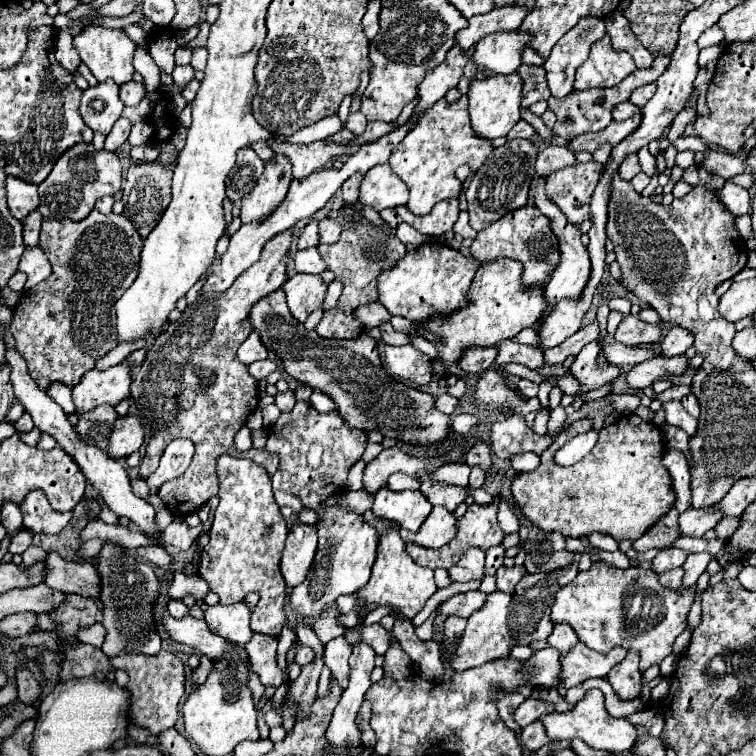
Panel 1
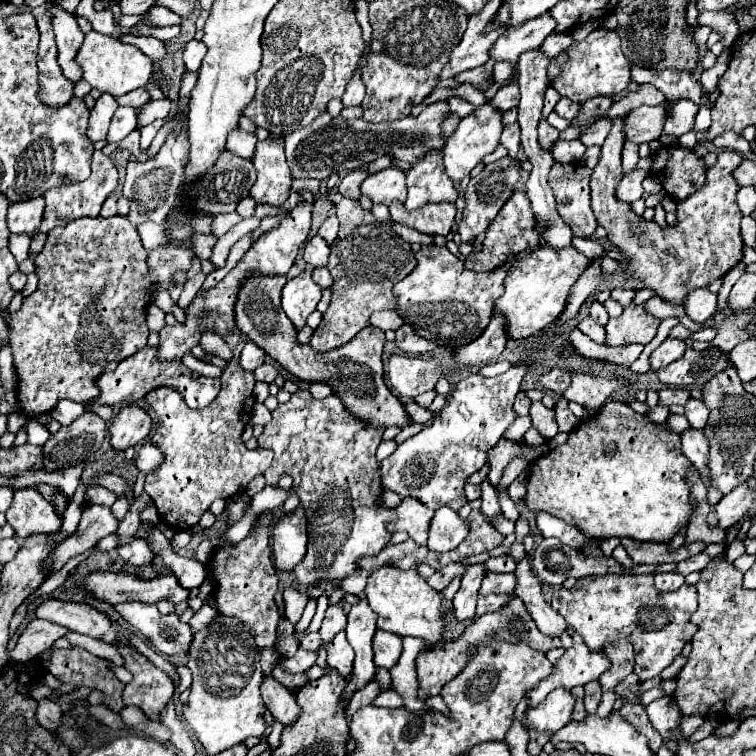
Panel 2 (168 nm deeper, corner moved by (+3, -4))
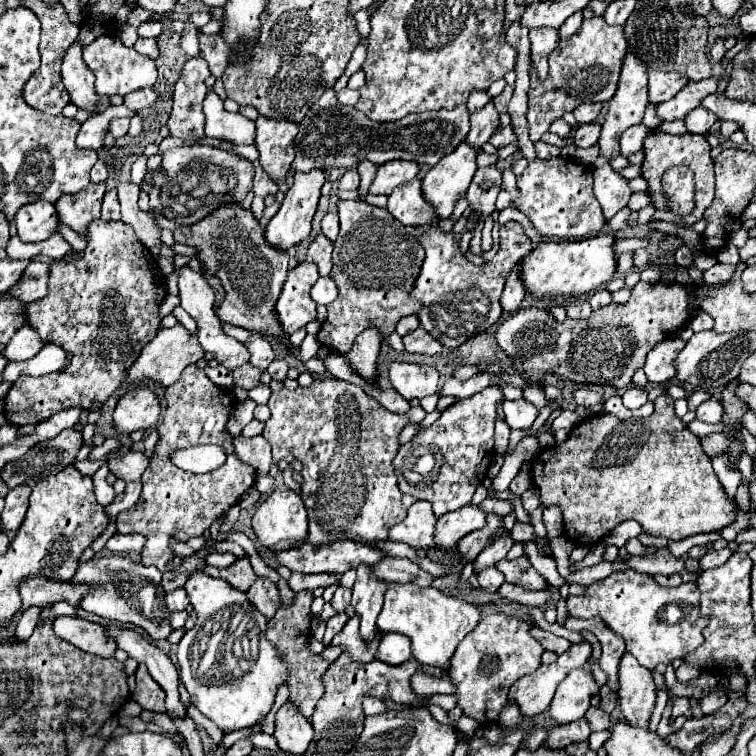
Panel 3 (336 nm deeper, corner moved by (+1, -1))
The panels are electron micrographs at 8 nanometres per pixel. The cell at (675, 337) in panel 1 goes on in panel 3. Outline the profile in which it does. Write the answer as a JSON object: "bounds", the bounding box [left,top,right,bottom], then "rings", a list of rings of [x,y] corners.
{"bounds":[644,337,684,385],"rings":[[[668,337],[650,349],[644,363],[644,373],[650,383],[662,385],[674,377],[674,359],[684,345],[680,337]]]}

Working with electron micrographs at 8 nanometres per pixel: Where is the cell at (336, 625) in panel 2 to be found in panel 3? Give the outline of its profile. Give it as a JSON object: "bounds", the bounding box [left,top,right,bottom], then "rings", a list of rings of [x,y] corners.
{"bounds":[330,585,352,613],"rings":[[[342,585],[336,589],[336,593],[334,593],[332,601],[330,601],[332,607],[336,609],[336,613],[344,613],[344,611],[346,611],[346,607],[350,605],[350,593],[352,593],[352,591],[346,589],[346,587],[342,587]]]}

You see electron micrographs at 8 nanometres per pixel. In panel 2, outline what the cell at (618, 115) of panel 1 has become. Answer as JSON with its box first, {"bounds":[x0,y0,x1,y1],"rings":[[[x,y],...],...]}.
{"bounds":[580,118,612,146],"rings":[[[600,118],[594,126],[590,126],[590,128],[580,136],[580,142],[582,142],[584,146],[592,146],[592,144],[602,146],[604,140],[606,140],[606,136],[608,136],[608,132],[610,132],[610,128],[612,128],[612,120]]]}

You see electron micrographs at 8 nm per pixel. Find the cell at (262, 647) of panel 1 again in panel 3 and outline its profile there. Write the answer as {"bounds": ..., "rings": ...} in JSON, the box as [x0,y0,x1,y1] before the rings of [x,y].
{"bounds":[274,701,314,755],"rings":[[[286,701],[276,713],[274,737],[280,749],[296,755],[304,755],[304,751],[308,749],[308,743],[314,737],[314,731],[310,721],[300,713],[300,709],[294,703]]]}

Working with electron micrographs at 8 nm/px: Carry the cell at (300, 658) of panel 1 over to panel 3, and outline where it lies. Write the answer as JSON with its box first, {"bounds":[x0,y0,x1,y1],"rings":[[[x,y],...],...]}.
{"bounds":[324,613,348,645],"rings":[[[340,613],[340,615],[334,615],[332,619],[328,619],[326,623],[326,633],[324,633],[324,645],[328,645],[332,641],[332,637],[342,629],[342,625],[348,621],[348,615],[346,613]]]}

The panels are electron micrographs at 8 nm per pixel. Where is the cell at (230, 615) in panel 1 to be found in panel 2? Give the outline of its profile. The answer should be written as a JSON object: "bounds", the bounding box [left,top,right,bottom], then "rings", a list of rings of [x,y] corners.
{"bounds":[188,604,216,632],"rings":[[[204,604],[204,606],[192,616],[192,620],[190,620],[188,624],[190,624],[190,628],[192,628],[194,632],[198,632],[198,630],[206,628],[214,618],[216,618],[216,610],[214,610],[210,604]]]}

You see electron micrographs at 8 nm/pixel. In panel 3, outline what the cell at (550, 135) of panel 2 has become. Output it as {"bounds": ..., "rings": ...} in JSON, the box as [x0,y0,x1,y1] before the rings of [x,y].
{"bounds":[534,141,560,159],"rings":[[[538,141],[534,143],[536,145],[536,155],[538,159],[550,159],[550,157],[558,157],[560,155],[560,147],[554,147],[554,145],[548,145],[544,141]]]}

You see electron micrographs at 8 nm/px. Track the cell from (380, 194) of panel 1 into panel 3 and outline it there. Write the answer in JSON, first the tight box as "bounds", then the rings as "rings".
{"bounds":[370,161,420,195],"rings":[[[390,161],[378,167],[376,179],[370,185],[370,193],[374,195],[390,195],[394,187],[412,181],[418,175],[420,167],[414,161]]]}

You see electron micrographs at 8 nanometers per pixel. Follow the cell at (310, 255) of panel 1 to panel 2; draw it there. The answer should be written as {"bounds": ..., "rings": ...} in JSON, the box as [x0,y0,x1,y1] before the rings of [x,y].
{"bounds":[312,268,332,290],"rings":[[[316,268],[312,270],[312,280],[322,288],[322,290],[328,290],[332,286],[332,276],[328,272],[328,268]]]}

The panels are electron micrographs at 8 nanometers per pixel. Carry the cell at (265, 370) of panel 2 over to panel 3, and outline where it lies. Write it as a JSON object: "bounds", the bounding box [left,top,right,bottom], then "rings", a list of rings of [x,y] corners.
{"bounds":[266,359,288,381],"rings":[[[276,359],[276,361],[272,361],[272,363],[268,365],[266,371],[270,373],[272,379],[276,379],[276,381],[284,381],[284,379],[286,379],[286,371],[288,371],[288,365],[286,365],[286,361]]]}

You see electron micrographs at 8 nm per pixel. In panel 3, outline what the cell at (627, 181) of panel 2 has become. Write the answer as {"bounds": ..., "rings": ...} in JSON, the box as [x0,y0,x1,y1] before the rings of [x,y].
{"bounds":[592,157,634,219],"rings":[[[602,157],[596,159],[592,173],[594,173],[594,185],[596,185],[596,199],[602,205],[604,217],[610,219],[622,207],[628,205],[630,195],[634,191],[628,185],[630,181],[620,173],[616,173],[608,161],[602,161]]]}

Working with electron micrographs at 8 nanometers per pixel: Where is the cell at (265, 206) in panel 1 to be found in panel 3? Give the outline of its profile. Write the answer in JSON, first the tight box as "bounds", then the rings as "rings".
{"bounds":[256,117,298,181],"rings":[[[266,117],[256,119],[256,149],[260,153],[260,165],[264,173],[274,181],[286,181],[290,165],[294,161],[294,137],[298,125],[292,121],[270,121]]]}

